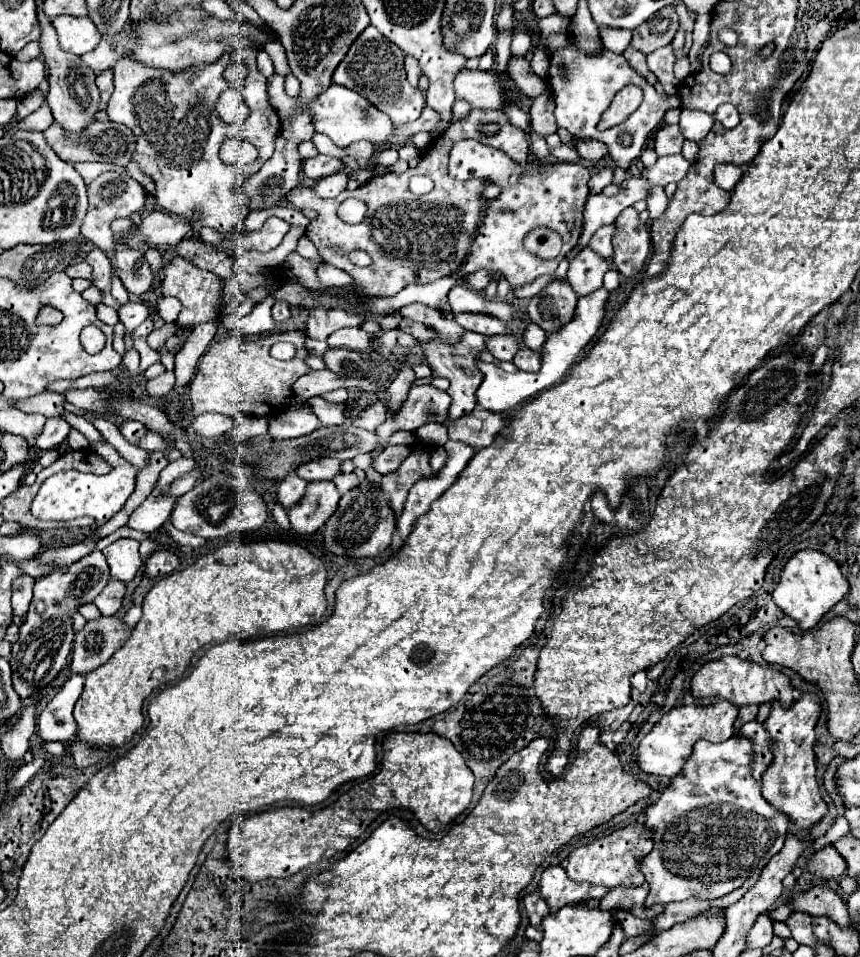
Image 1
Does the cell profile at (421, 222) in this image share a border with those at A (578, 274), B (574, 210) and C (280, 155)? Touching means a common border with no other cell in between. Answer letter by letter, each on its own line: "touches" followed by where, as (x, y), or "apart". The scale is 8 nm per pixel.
A: apart
B: touches (486, 144)
C: touches (291, 190)

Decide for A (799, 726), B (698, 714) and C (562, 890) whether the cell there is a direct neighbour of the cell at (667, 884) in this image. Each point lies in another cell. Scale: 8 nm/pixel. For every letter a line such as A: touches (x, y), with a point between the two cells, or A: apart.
A: touches (771, 804)
B: touches (692, 749)
C: apart

